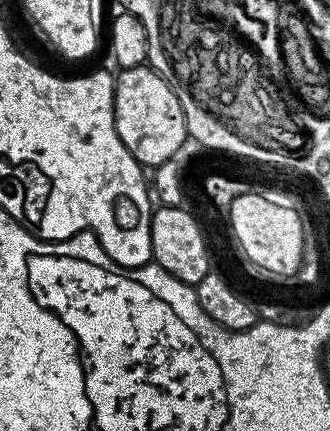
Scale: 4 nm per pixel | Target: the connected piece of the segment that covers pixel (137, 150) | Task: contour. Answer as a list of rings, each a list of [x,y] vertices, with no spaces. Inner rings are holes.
[[[147,64],[129,66],[118,71],[115,78],[115,127],[118,128],[123,143],[136,158],[147,158],[151,164],[174,155],[175,146],[188,141],[187,125],[183,119],[183,109],[175,91],[157,71]]]

